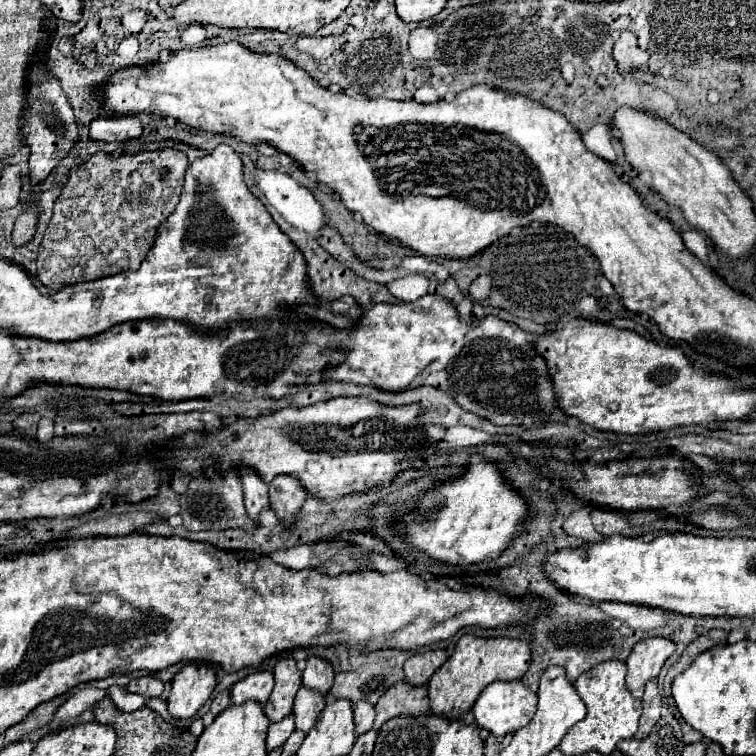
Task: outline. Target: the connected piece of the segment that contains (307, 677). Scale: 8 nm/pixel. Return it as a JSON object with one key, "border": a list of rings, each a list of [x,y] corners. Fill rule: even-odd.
{"border":[[[315,656],[307,658],[307,666],[303,670],[303,686],[305,688],[327,694],[333,686],[333,678],[335,678],[335,672],[329,662],[315,658]]]}

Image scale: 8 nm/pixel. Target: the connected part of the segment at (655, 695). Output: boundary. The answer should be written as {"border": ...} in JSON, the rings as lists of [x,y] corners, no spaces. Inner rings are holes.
{"border":[[[649,680],[649,684],[645,686],[645,696],[643,696],[643,714],[639,720],[639,730],[635,734],[635,740],[645,740],[651,732],[651,728],[655,726],[655,722],[661,718],[661,696],[657,690],[657,680]]]}

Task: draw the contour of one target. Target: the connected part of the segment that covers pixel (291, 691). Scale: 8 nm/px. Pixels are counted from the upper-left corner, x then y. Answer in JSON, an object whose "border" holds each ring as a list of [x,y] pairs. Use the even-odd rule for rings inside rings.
{"border":[[[293,658],[279,660],[273,674],[275,674],[275,688],[263,710],[271,722],[279,722],[293,710],[295,694],[301,688],[301,674],[297,672]]]}

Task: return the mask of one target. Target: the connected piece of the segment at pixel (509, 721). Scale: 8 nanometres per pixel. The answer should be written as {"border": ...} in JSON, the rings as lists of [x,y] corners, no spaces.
{"border":[[[521,680],[519,682],[493,682],[481,692],[471,712],[479,728],[487,728],[493,736],[501,738],[529,724],[535,714],[535,706],[537,706],[537,694],[529,686],[525,686]]]}

